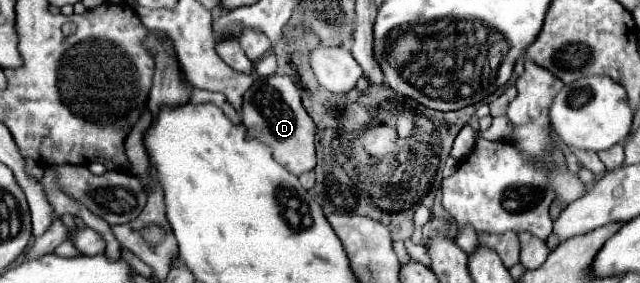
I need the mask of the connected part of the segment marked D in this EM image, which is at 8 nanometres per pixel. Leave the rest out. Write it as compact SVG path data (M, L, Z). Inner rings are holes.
M268 76L256 80L244 94L242 122L248 128L248 136L260 140L272 148L274 160L282 164L290 174L300 176L316 166L314 154L314 122L300 102L300 90L290 76Z

